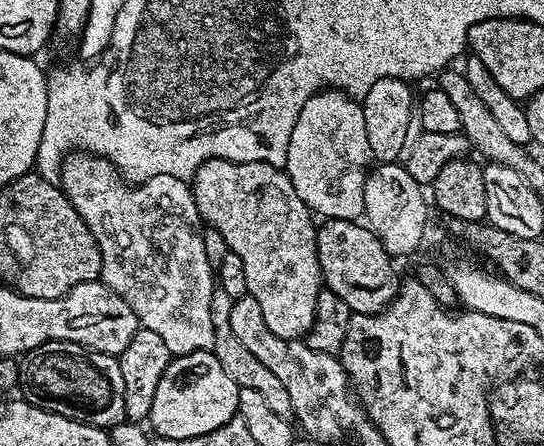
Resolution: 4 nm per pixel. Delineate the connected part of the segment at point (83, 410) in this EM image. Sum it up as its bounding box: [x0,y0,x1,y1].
[20,341,126,429]

